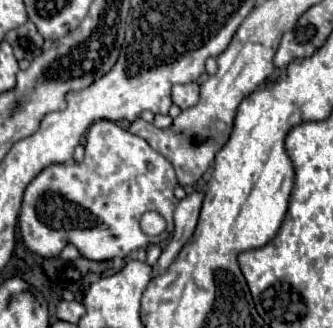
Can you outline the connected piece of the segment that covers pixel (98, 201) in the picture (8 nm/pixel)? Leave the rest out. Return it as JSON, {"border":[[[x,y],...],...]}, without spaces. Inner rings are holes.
{"border":[[[98,120],[90,126],[86,136],[86,154],[82,162],[66,162],[66,164],[52,164],[44,168],[26,188],[22,210],[20,210],[20,230],[24,244],[36,252],[42,258],[56,258],[66,244],[74,244],[80,252],[80,256],[102,262],[112,260],[116,256],[126,258],[136,248],[148,246],[148,244],[162,244],[172,236],[174,222],[172,214],[178,204],[178,198],[174,196],[174,182],[176,174],[172,164],[164,160],[156,150],[148,146],[146,140],[130,134],[128,130],[120,128],[118,124],[110,120]],[[144,212],[158,212],[168,222],[168,232],[162,232],[160,236],[148,236],[140,228],[140,218]]]}

